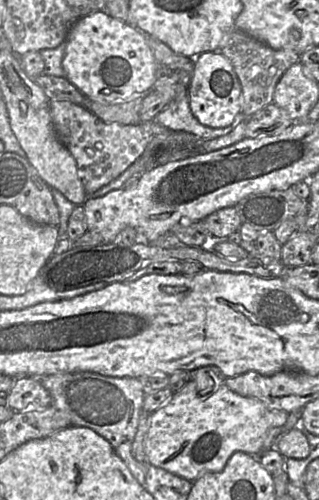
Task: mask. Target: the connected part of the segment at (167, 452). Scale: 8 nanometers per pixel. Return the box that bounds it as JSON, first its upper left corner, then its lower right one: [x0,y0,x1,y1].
[144,381,287,482]

